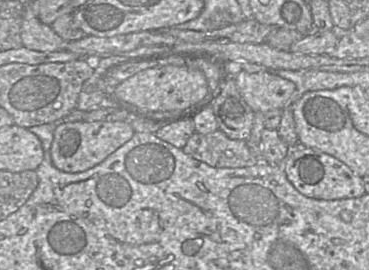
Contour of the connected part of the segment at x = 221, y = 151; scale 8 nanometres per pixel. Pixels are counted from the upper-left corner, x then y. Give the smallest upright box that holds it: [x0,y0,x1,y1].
[183,131,259,168]

